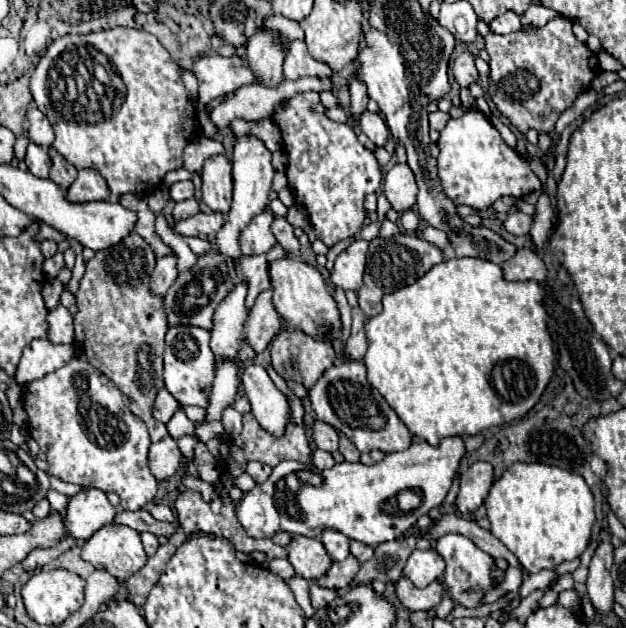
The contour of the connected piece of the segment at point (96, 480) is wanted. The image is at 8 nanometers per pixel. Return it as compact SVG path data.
M75 356L67 366L27 384L23 404L29 416L29 434L47 454L49 476L115 492L125 510L139 510L155 498L159 482L149 470L147 426L127 410L119 388L95 372L87 360Z

